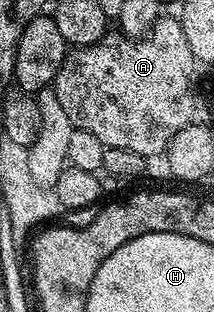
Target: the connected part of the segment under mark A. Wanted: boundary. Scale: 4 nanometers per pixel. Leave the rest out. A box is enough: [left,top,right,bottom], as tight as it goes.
[52,16,198,158]

